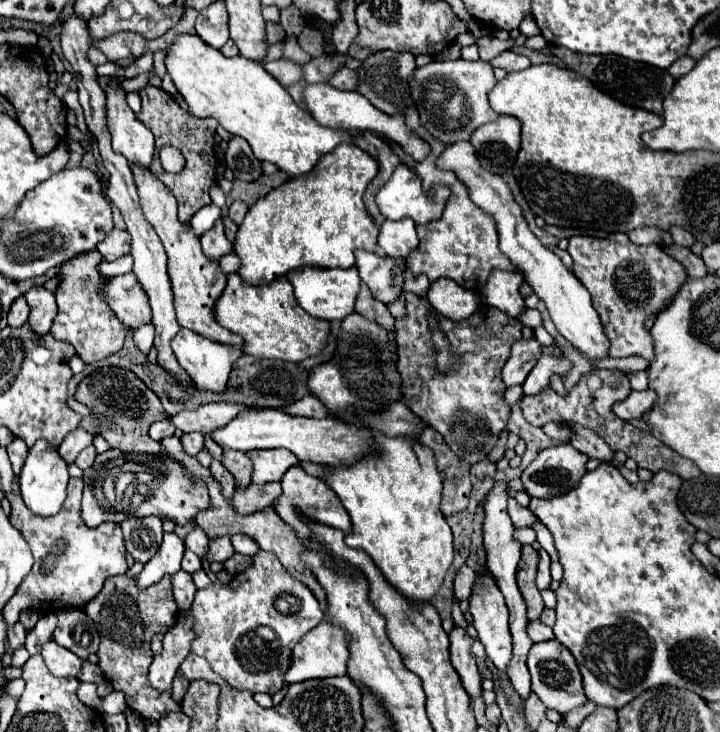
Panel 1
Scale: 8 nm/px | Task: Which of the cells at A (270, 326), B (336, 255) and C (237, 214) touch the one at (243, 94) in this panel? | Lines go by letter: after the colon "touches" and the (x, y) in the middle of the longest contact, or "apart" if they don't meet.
A: apart
B: touches (320, 158)
C: apart

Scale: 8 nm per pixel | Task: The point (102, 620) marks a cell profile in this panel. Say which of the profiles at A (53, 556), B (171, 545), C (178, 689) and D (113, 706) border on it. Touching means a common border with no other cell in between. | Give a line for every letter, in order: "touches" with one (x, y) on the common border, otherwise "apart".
A: touches (103, 585)
B: touches (149, 585)
C: touches (173, 699)
D: touches (124, 696)

